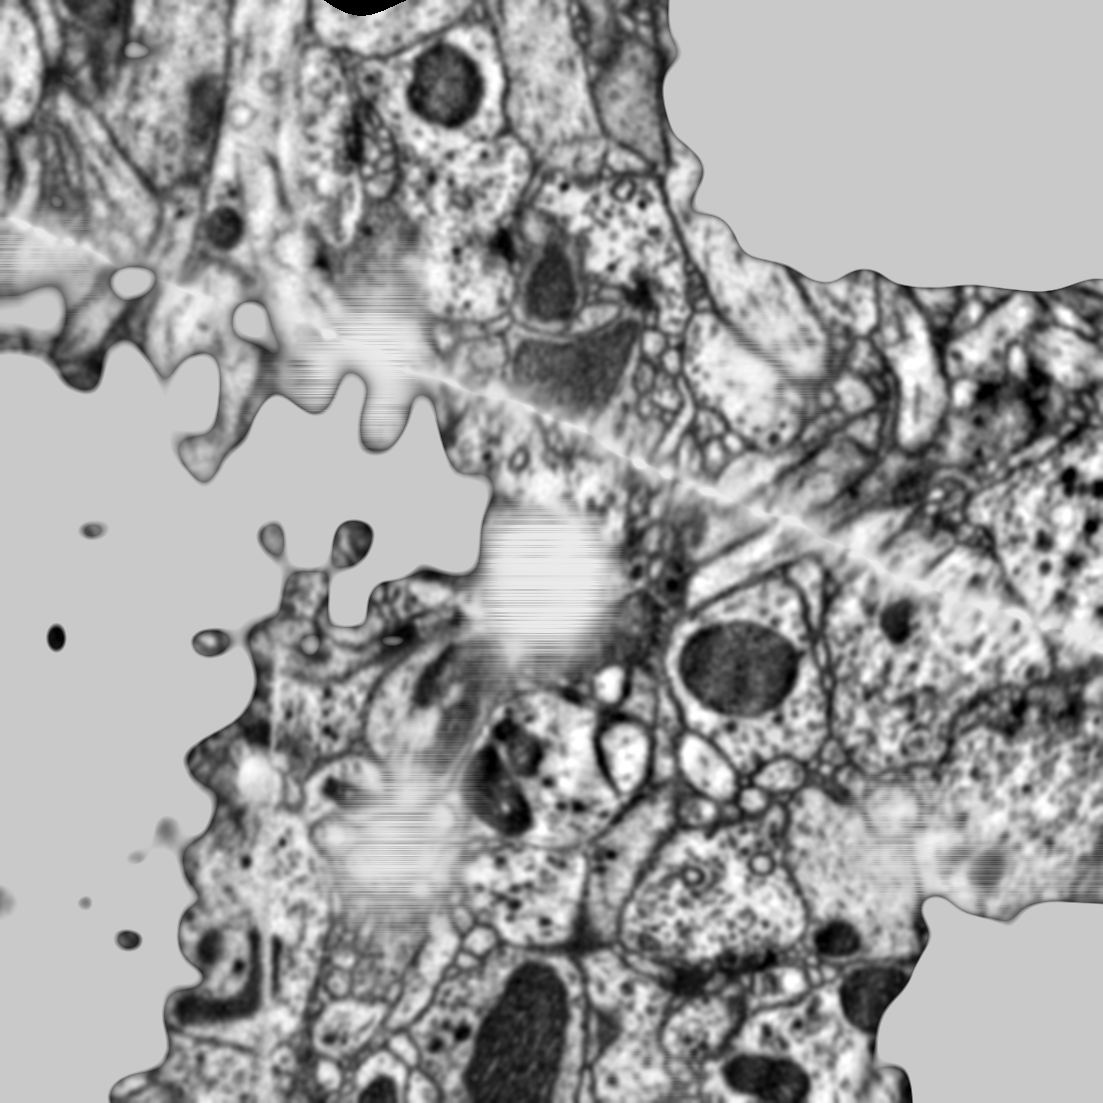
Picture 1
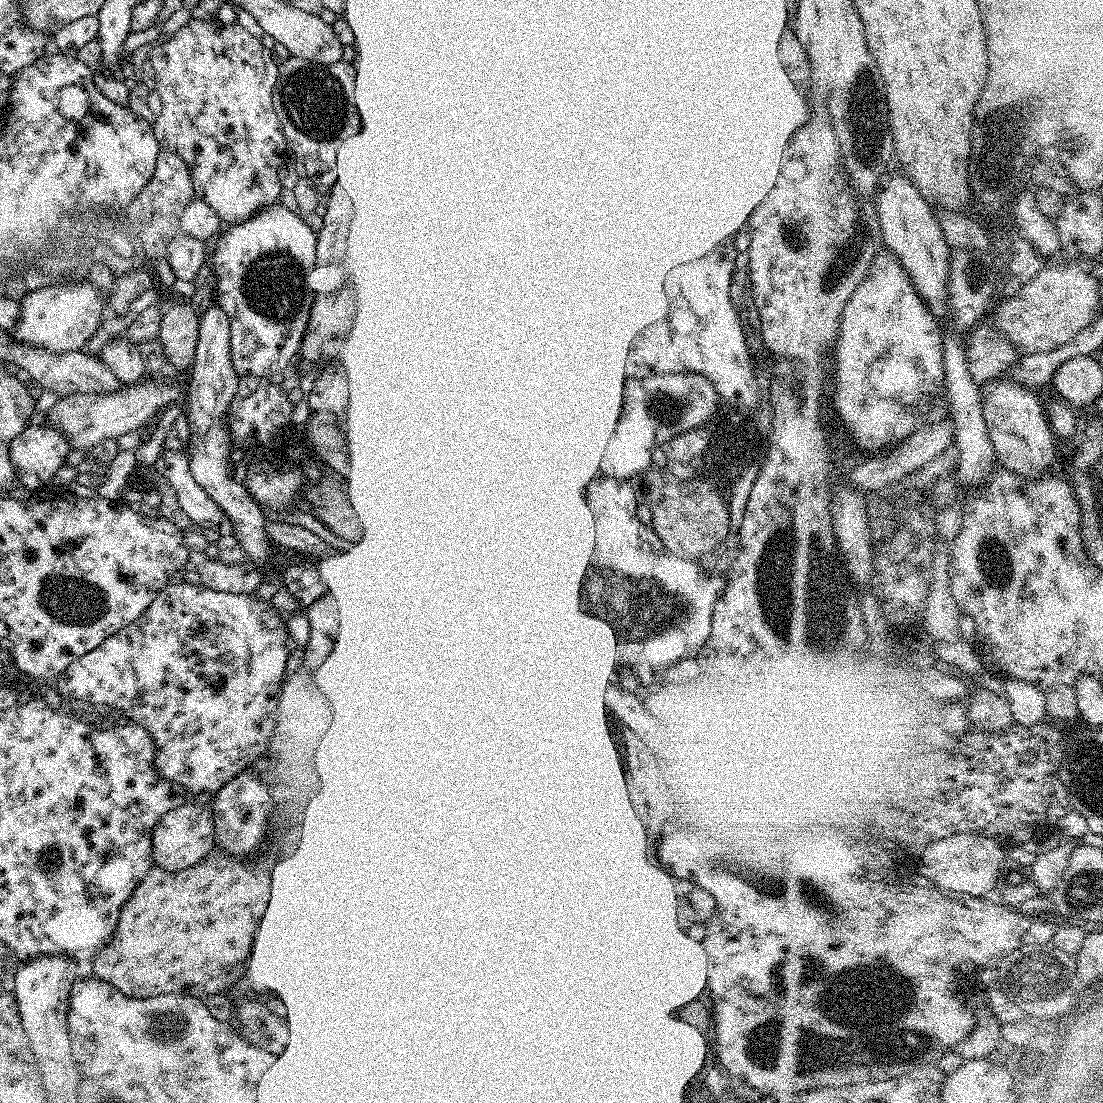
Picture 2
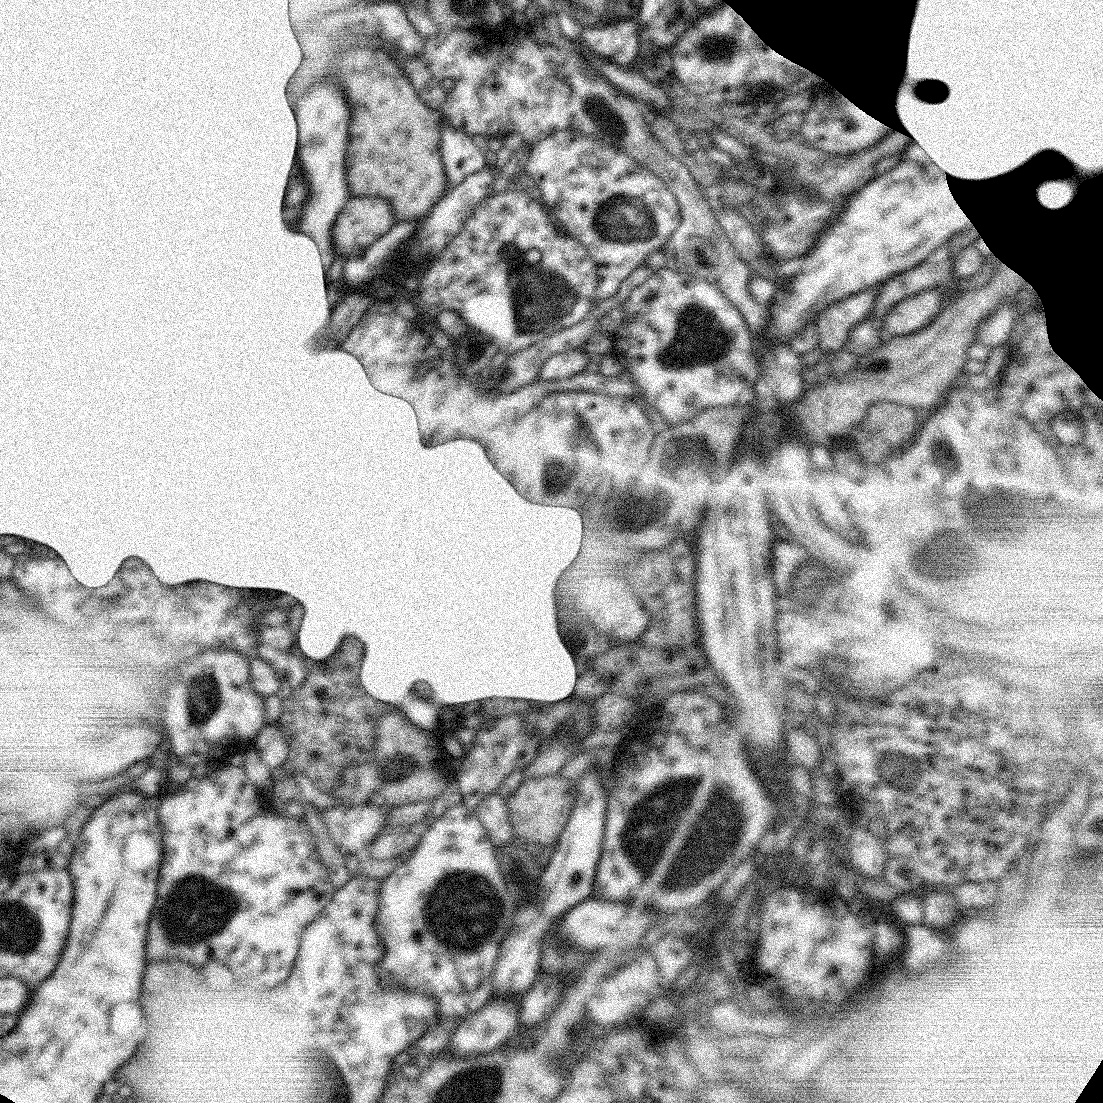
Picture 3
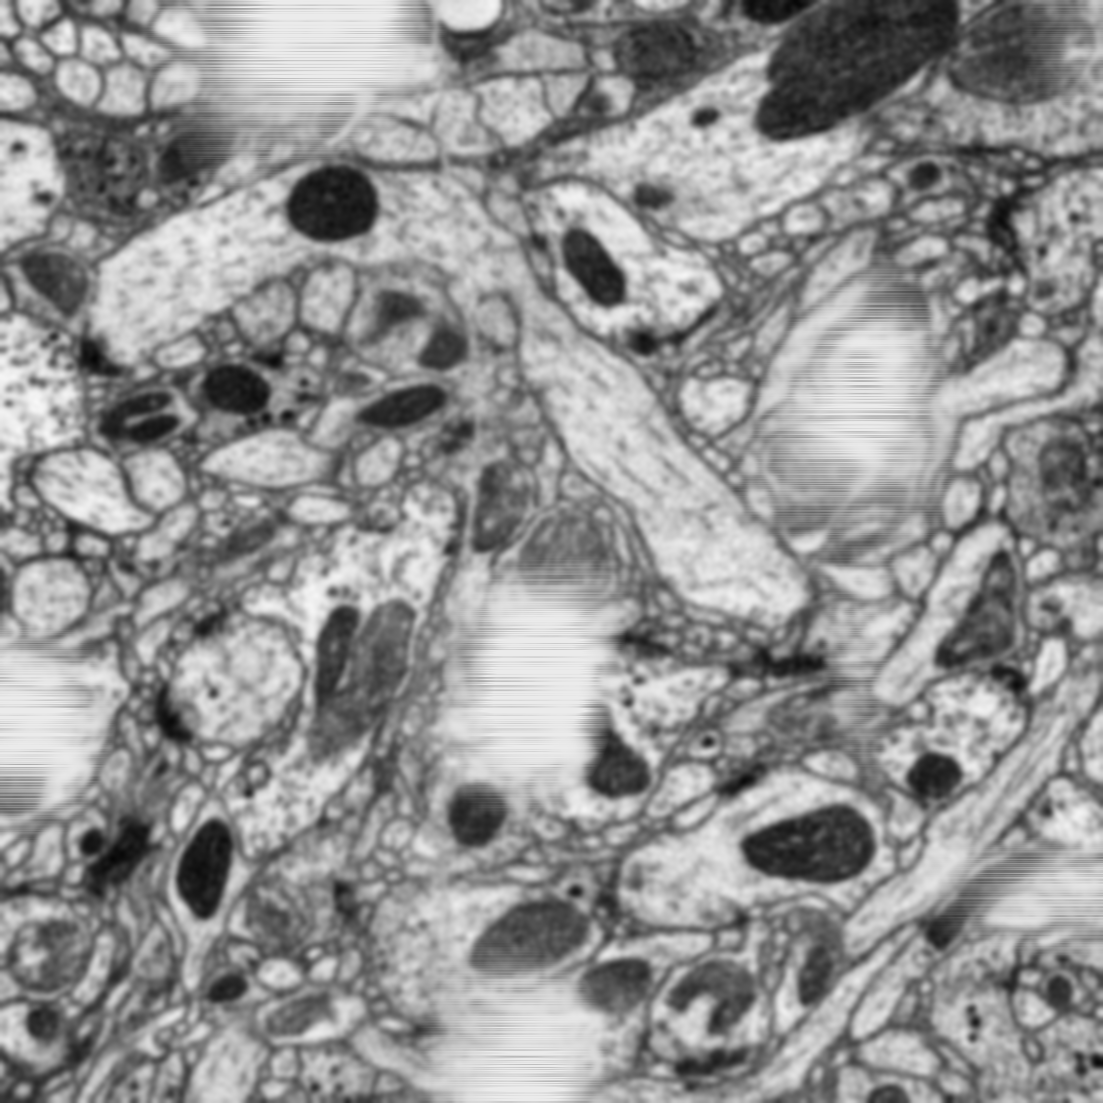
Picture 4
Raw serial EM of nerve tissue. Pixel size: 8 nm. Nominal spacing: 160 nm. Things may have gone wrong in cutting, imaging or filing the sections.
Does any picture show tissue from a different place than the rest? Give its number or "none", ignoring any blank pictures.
4

